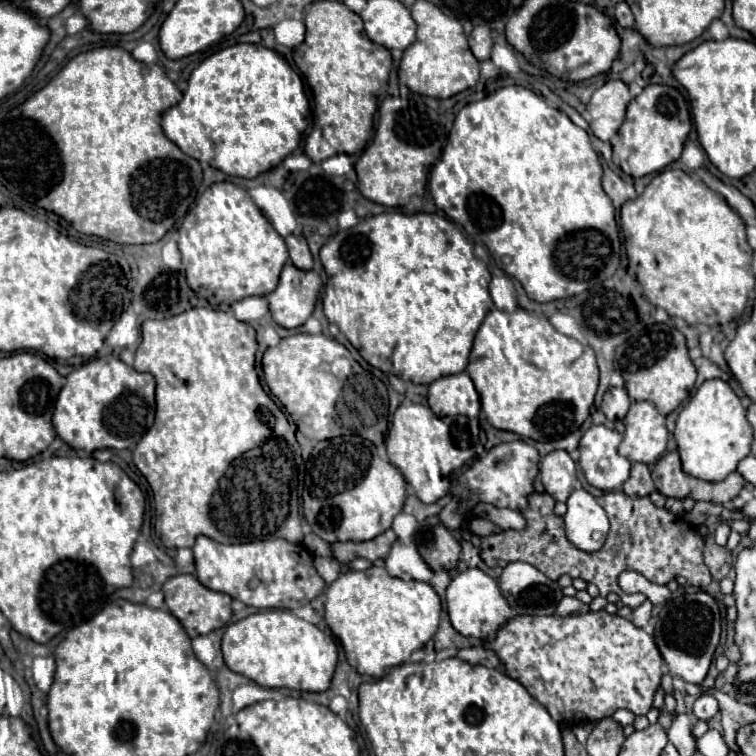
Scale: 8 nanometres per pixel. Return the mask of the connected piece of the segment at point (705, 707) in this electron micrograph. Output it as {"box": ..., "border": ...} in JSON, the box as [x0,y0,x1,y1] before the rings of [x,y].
{"box":[694,695,718,721],"border":[[[700,695],[700,697],[696,699],[696,703],[694,703],[694,715],[696,715],[698,719],[708,721],[708,719],[712,719],[716,713],[718,713],[718,701],[716,701],[712,695]]]}

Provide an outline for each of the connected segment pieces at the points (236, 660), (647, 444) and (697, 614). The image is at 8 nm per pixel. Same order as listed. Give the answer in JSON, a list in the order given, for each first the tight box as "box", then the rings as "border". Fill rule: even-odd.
[{"box":[222,611,338,691],"border":[[[258,611],[232,623],[222,637],[222,653],[230,671],[262,687],[288,687],[298,691],[326,691],[330,687],[338,649],[330,635],[290,611]]]},{"box":[620,401,668,463],"border":[[[634,401],[624,417],[624,439],[620,453],[632,463],[656,463],[664,453],[668,441],[668,429],[664,415],[660,415],[650,401]]]},{"box":[654,591,722,685],"border":[[[706,591],[676,595],[658,609],[658,617],[654,623],[654,637],[670,673],[682,677],[688,683],[700,685],[704,681],[720,641],[720,621],[722,619],[718,603]]]}]

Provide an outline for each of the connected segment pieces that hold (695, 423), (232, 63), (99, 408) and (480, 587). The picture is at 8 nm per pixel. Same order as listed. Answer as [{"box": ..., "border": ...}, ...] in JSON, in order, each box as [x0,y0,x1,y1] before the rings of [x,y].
[{"box":[674,379,752,483],"border":[[[710,379],[704,381],[702,387],[682,407],[676,421],[674,439],[678,443],[682,469],[696,479],[714,483],[736,471],[738,461],[750,453],[752,431],[746,419],[746,409],[732,387],[722,379]]]},{"box":[162,43,310,179],"border":[[[240,43],[210,55],[192,71],[182,101],[162,115],[162,129],[170,141],[200,163],[228,175],[254,179],[258,173],[274,169],[300,145],[300,137],[309,125],[306,117],[310,112],[303,77],[288,65],[280,53],[262,45]]]},{"box":[52,357,156,453],"border":[[[118,357],[92,359],[66,377],[66,385],[62,387],[55,403],[52,417],[54,429],[64,443],[88,453],[96,449],[132,449],[154,423],[154,387],[156,383],[150,373],[138,373]]]},{"box":[446,569,512,639],"border":[[[466,569],[464,573],[456,575],[446,589],[446,603],[452,627],[464,637],[472,639],[492,637],[496,629],[512,617],[512,611],[498,589],[498,583],[480,569]]]}]

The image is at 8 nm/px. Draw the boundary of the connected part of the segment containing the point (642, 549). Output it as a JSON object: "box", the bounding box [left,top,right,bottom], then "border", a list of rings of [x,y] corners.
{"box":[480,491,710,607],"border":[[[608,491],[598,497],[598,503],[604,507],[610,519],[610,533],[600,551],[584,553],[574,547],[566,537],[564,519],[554,513],[554,499],[544,493],[532,493],[528,507],[522,511],[528,525],[522,531],[504,531],[500,535],[490,535],[482,539],[480,557],[488,567],[506,567],[512,561],[524,561],[540,569],[546,577],[558,581],[560,575],[568,573],[570,577],[580,577],[594,583],[600,589],[600,595],[606,597],[614,591],[620,601],[628,607],[638,607],[646,601],[646,595],[626,595],[618,587],[618,575],[624,569],[642,573],[648,581],[658,585],[668,585],[676,575],[686,577],[694,587],[704,589],[710,581],[710,569],[704,563],[704,543],[706,537],[696,531],[682,517],[674,515],[666,507],[656,507],[650,497],[628,497],[624,491]]]}

